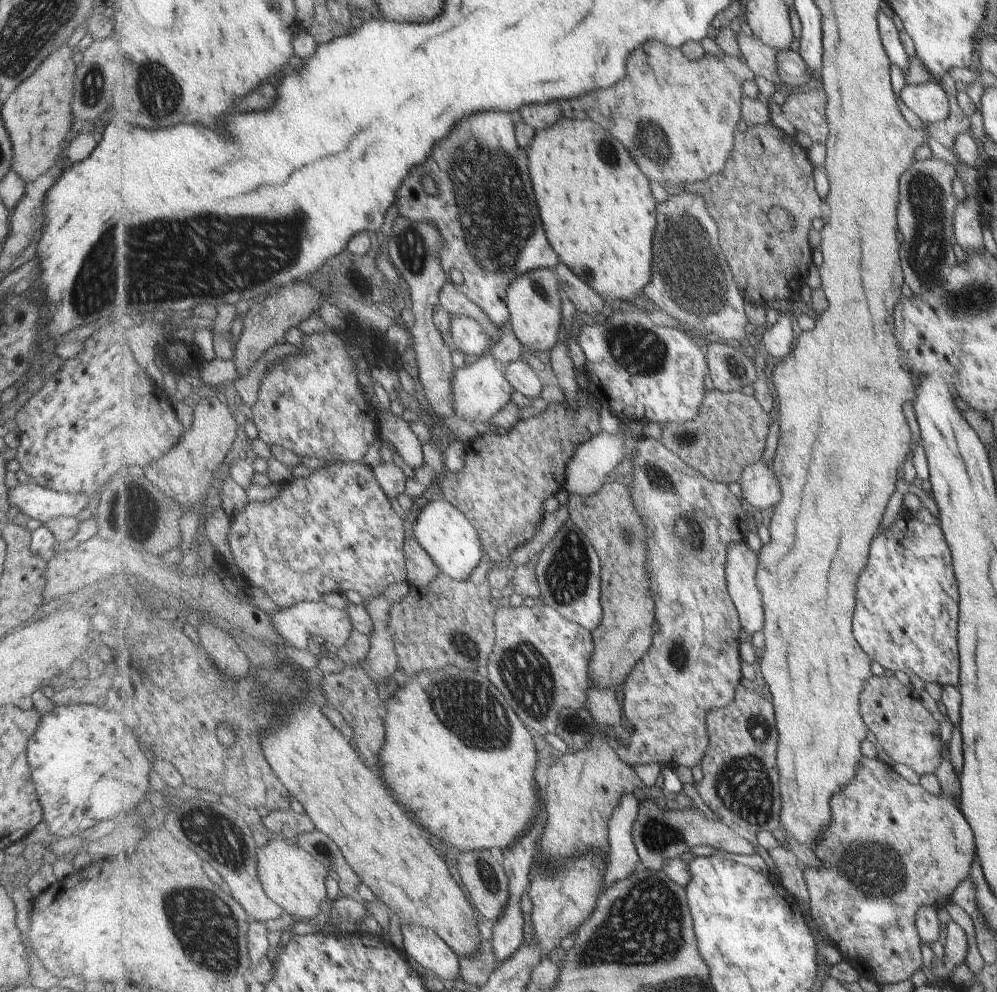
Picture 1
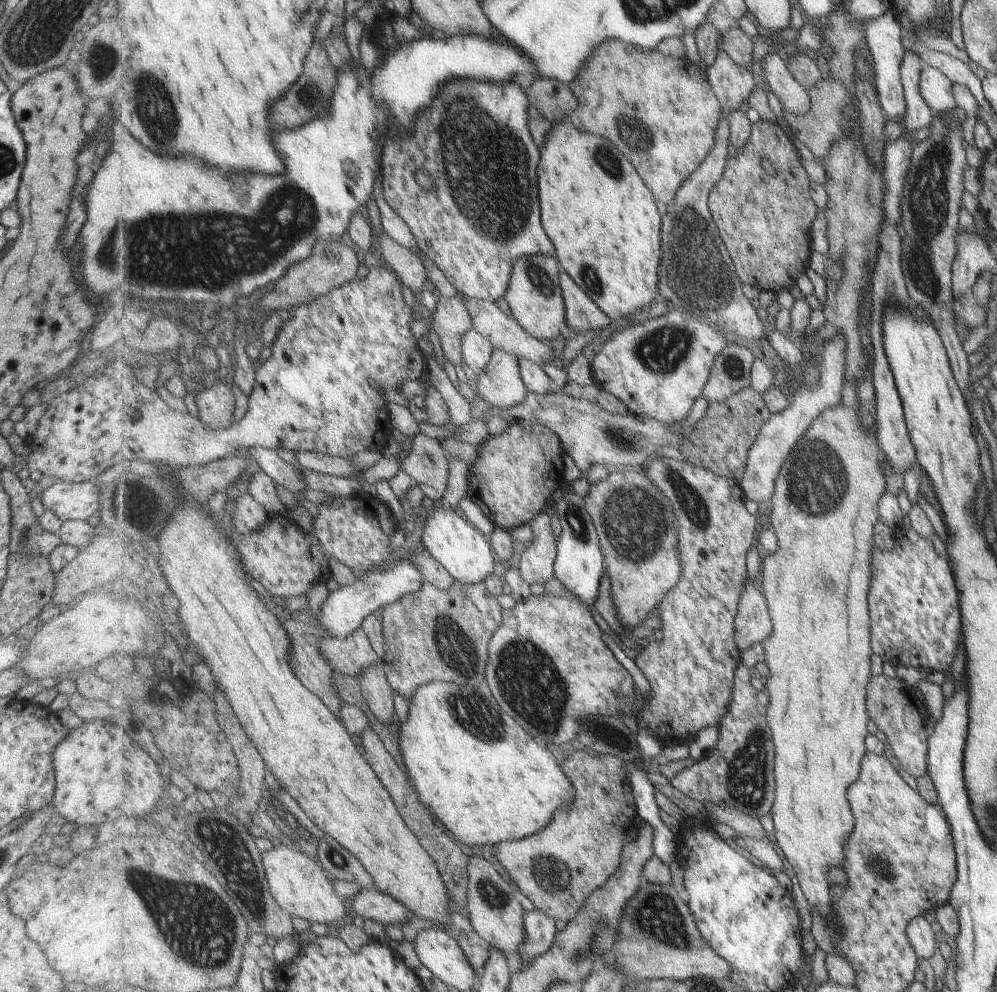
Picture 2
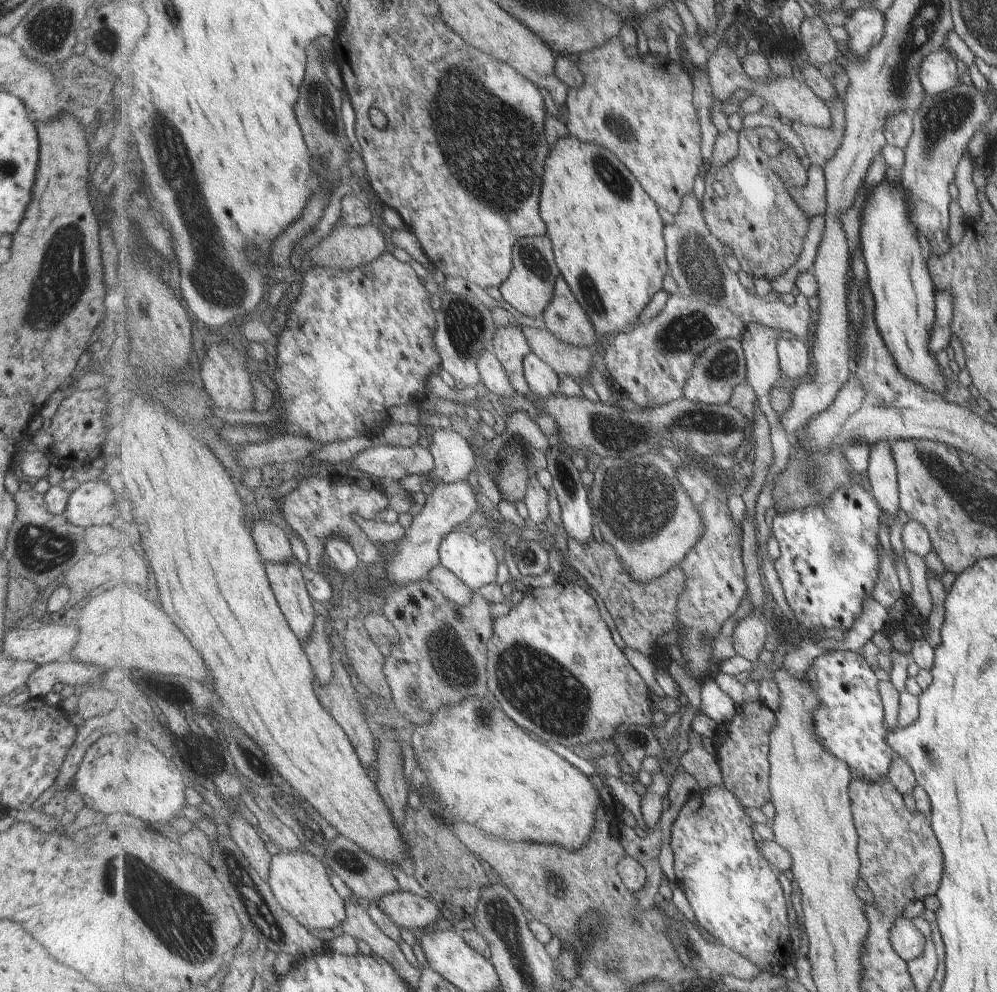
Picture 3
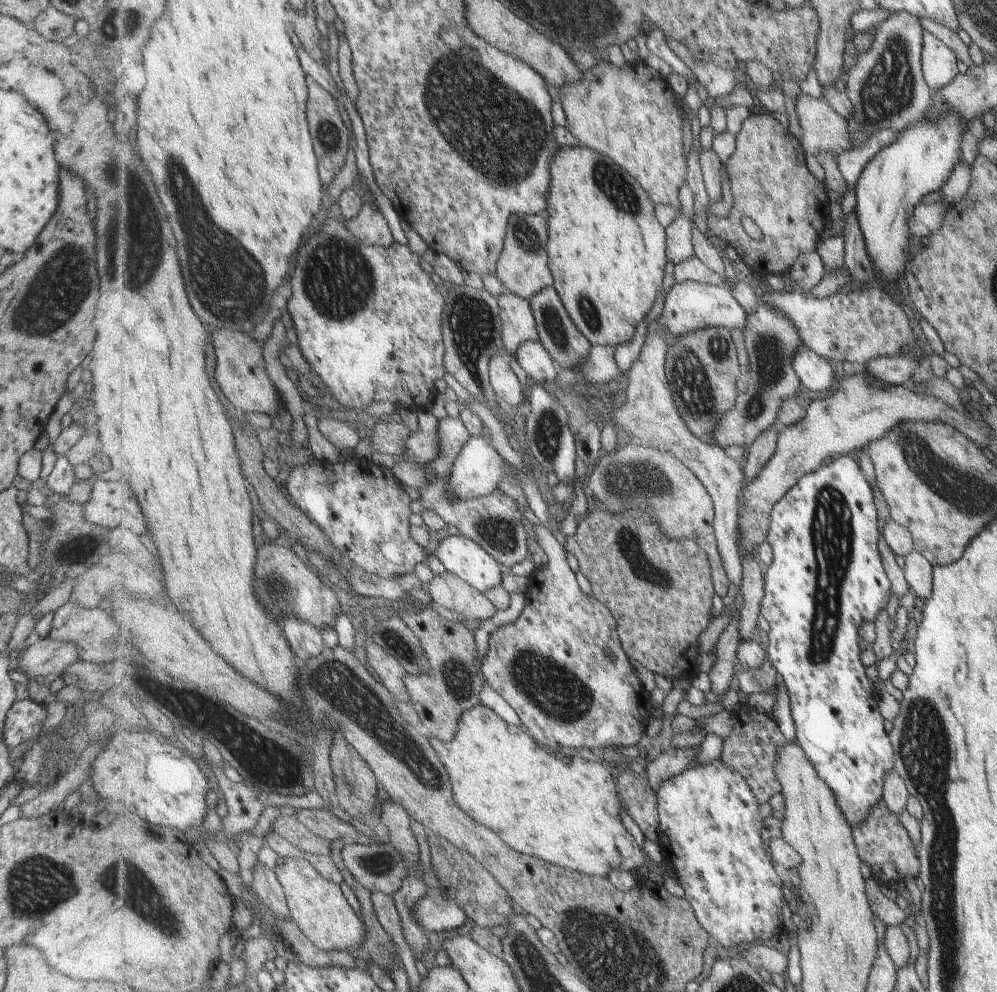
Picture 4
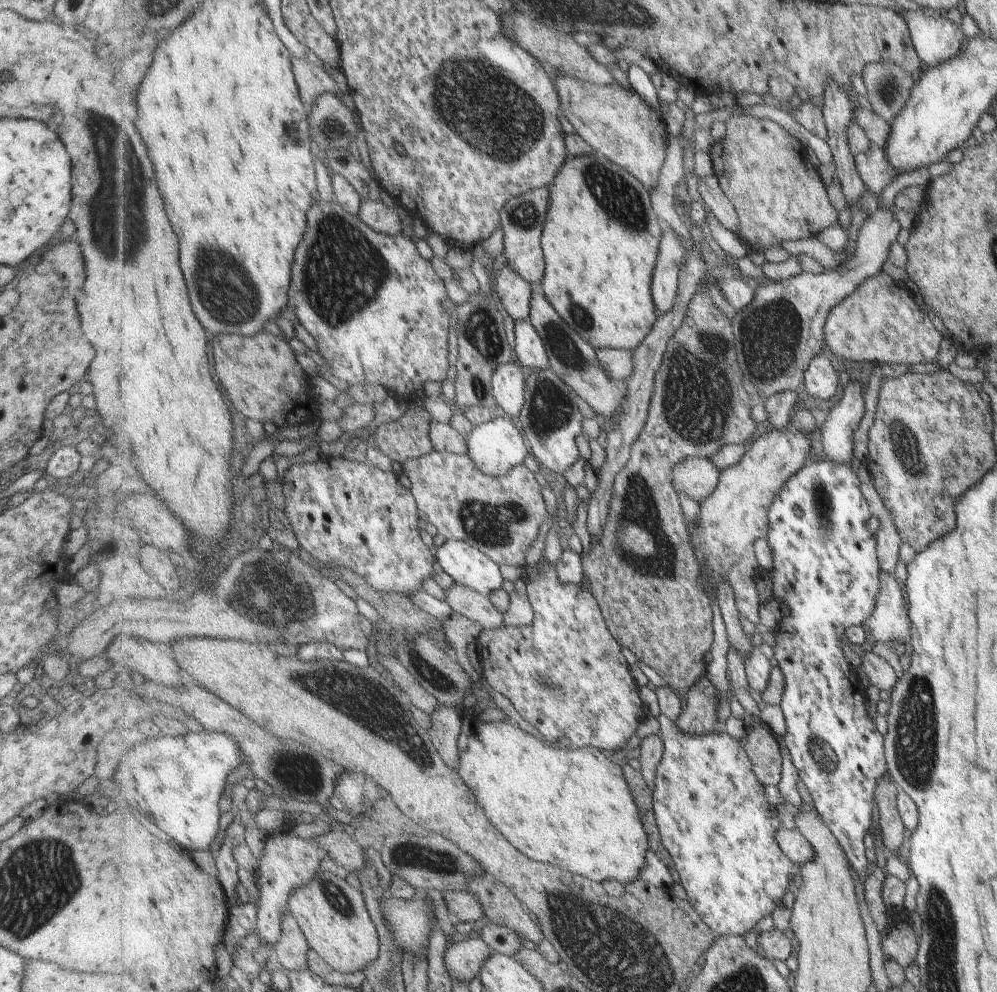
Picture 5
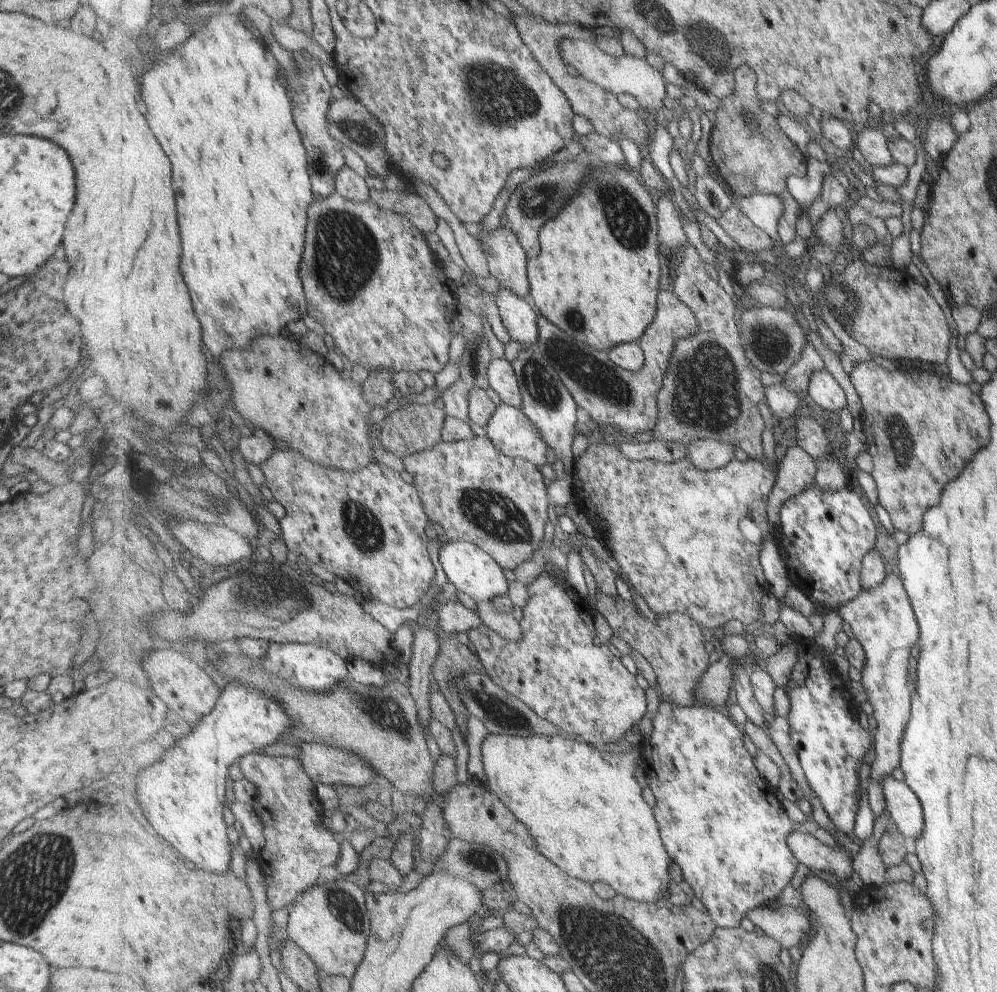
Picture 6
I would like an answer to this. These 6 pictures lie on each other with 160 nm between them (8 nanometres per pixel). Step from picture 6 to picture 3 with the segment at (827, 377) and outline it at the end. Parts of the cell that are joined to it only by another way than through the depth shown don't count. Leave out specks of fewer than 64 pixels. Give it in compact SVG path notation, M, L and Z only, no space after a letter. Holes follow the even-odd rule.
M781 337L778 342L778 353L784 382L798 383L804 380L804 377L801 376L807 374L809 362L811 363L807 344L799 339L787 340Z

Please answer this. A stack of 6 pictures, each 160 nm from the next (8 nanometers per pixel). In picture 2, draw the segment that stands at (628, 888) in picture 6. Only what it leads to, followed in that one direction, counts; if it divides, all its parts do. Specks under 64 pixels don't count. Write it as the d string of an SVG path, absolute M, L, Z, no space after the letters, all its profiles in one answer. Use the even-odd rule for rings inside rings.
M435 681L427 685L420 686L417 692L412 696L412 703L409 706L408 716L404 723L401 723L399 734L399 746L407 775L412 781L412 786L418 793L419 800L427 806L431 813L442 823L442 825L454 835L460 842L472 846L499 845L505 841L520 841L524 838L537 834L543 830L553 820L554 814L559 809L566 809L574 799L574 790L572 781L566 775L555 756L551 754L547 746L543 746L531 733L527 734L521 723L517 724L509 714L503 712L499 702L491 698L483 698L483 689L471 686L467 683L446 683Z

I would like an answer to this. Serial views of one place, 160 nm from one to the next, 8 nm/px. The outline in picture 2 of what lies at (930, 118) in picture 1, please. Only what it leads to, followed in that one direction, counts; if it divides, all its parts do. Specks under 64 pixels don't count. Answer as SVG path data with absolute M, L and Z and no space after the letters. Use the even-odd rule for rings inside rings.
M926 66L919 76L921 98L932 113L948 112L956 106L952 86L953 84L933 67Z

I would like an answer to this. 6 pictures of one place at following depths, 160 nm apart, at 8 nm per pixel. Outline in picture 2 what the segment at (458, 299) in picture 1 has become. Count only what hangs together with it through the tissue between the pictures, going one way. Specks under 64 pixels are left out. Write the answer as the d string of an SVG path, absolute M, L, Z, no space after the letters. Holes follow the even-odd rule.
M465 297L464 305L471 315L475 328L486 336L495 349L506 350L519 359L529 359L541 365L551 358L551 349L541 339L531 336L514 319L507 316L497 303Z

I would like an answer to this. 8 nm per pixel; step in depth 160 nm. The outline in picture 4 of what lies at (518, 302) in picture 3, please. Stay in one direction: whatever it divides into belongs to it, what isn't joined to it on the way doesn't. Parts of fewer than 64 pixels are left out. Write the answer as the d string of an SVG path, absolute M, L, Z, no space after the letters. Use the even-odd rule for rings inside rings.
M513 214L508 226L504 252L497 265L497 276L507 290L531 301L541 290L554 286L552 270L548 266L547 214Z

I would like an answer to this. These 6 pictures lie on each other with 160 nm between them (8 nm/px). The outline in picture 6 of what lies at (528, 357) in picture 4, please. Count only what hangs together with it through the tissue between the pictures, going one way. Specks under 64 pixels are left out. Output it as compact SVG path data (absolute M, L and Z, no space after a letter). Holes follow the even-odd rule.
M503 286L496 298L498 312L511 338L519 344L538 344L537 309L531 299L521 298Z

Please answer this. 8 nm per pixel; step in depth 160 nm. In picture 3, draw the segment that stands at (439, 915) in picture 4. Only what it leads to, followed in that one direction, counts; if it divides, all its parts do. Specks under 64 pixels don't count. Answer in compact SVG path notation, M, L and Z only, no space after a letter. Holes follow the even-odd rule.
M397 891L393 894L389 894L381 899L381 902L377 903L380 910L388 916L388 918L400 929L408 929L410 931L419 930L433 924L438 918L441 904L436 900L431 902L429 898L419 896L419 894L413 894L413 892Z

